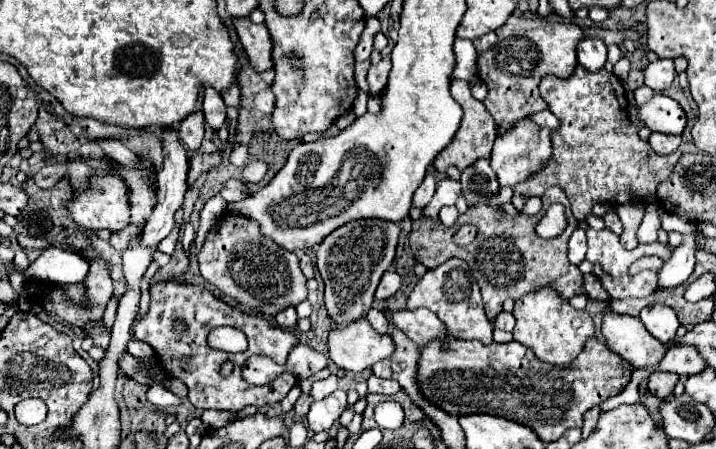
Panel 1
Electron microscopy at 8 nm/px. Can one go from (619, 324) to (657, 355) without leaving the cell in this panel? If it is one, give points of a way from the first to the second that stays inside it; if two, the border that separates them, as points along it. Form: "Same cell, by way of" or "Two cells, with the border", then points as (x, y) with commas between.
Same cell, by way of (639, 345)

